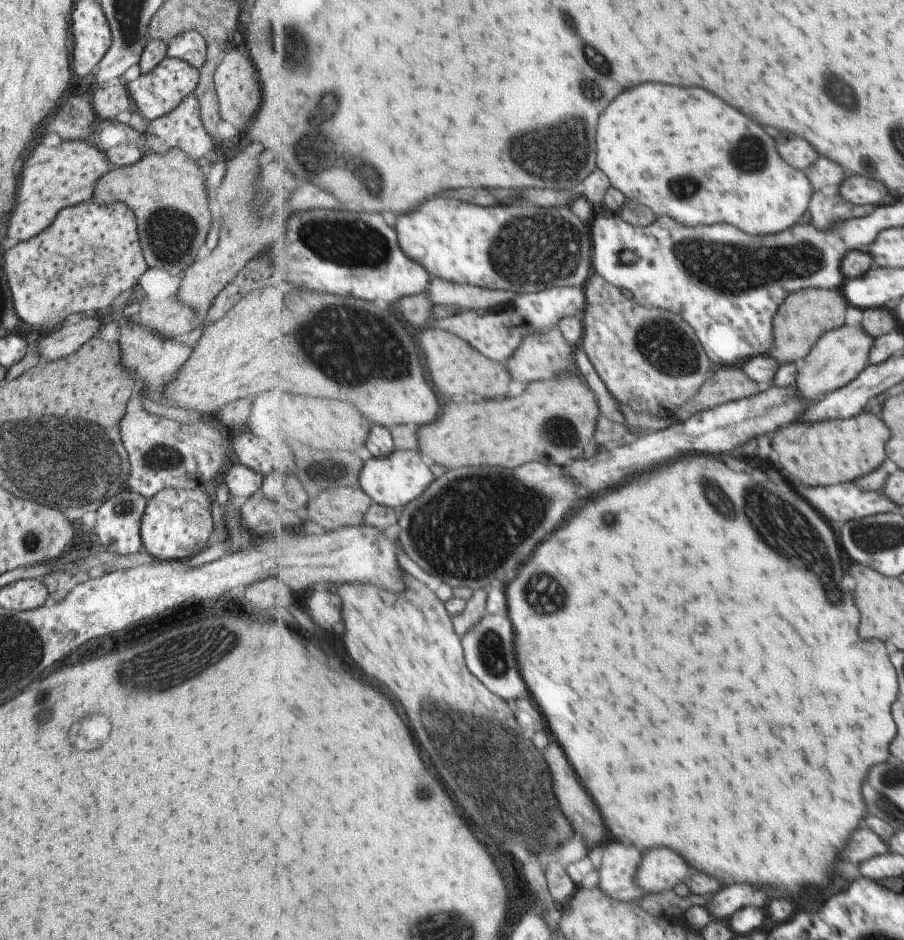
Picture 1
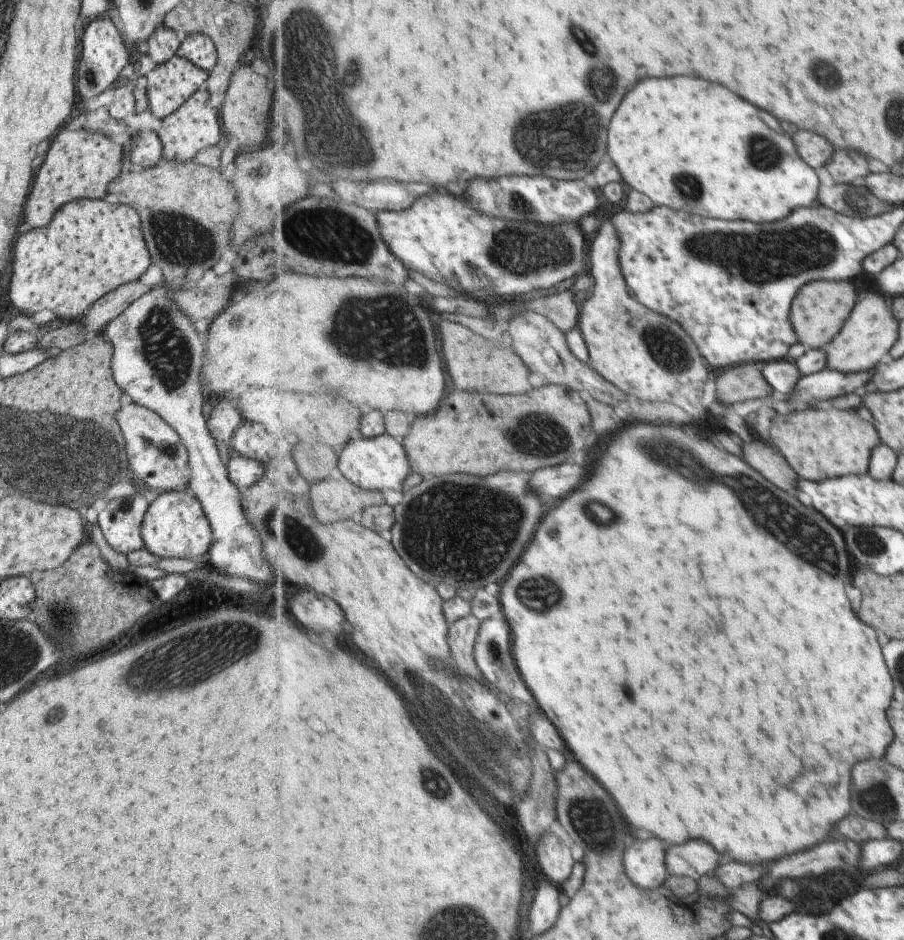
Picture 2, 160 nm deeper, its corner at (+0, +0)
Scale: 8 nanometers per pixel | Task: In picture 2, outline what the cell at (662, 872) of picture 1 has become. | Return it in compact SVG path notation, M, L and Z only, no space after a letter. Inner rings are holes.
M691 840L681 846L673 846L666 856L671 875L691 876L695 880L713 874L719 868L721 854L707 840Z

